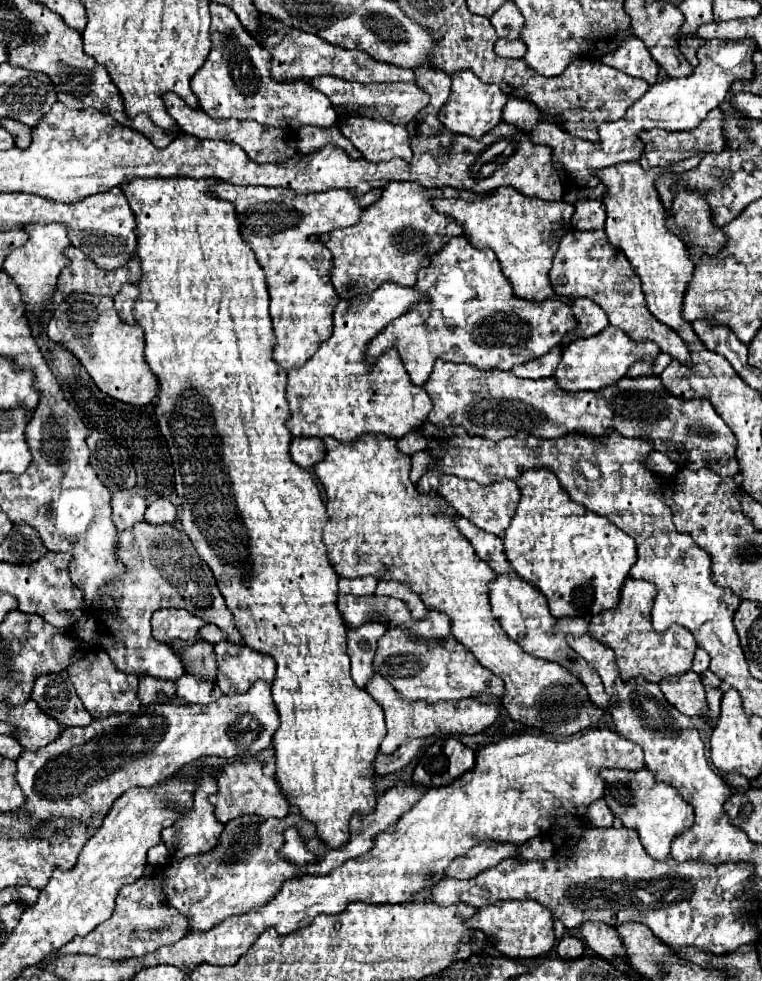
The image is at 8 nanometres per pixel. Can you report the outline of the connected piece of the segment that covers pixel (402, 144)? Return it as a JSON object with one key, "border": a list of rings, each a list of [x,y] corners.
{"border":[[[346,118],[340,122],[340,130],[370,162],[412,158],[408,132],[404,126],[372,118]]]}

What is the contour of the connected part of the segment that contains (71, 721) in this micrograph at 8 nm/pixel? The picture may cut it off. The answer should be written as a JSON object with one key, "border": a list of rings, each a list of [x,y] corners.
{"border":[[[66,670],[44,674],[36,680],[32,700],[62,726],[88,726],[92,716],[84,710]]]}

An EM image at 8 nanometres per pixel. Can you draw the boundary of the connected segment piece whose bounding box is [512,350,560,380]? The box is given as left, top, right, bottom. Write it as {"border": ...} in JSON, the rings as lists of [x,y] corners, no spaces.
{"border":[[[548,352],[544,354],[544,358],[536,358],[532,362],[524,362],[524,364],[518,364],[512,368],[512,372],[520,378],[532,378],[532,380],[538,380],[538,378],[546,378],[546,376],[552,376],[556,366],[560,362],[560,352]]]}

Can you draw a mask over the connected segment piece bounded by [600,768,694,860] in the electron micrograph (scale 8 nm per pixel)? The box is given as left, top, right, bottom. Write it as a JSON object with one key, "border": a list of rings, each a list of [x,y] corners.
{"border":[[[610,768],[610,770],[602,770],[600,776],[606,782],[604,800],[606,800],[608,808],[612,810],[614,818],[620,818],[624,822],[624,826],[634,828],[638,832],[644,850],[654,860],[668,860],[672,840],[694,824],[692,806],[680,798],[676,788],[672,788],[670,784],[664,784],[664,782],[662,784],[656,782],[648,768],[642,768],[636,772]]]}

